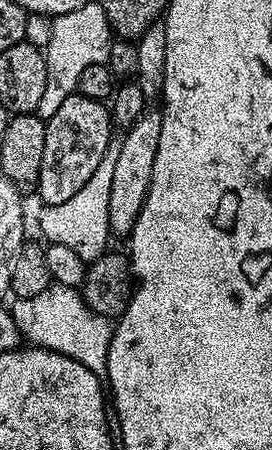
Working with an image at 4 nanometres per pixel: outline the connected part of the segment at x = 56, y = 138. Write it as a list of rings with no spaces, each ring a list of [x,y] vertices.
[[[75,93],[69,95],[64,101],[64,105],[60,105],[60,109],[56,109],[56,113],[52,113],[52,117],[46,120],[44,161],[40,161],[40,173],[36,184],[36,190],[44,205],[60,205],[71,200],[79,189],[84,189],[88,177],[92,177],[92,173],[96,173],[96,165],[100,165],[104,153],[111,150],[110,131],[112,132],[112,111],[103,100],[92,100]]]

